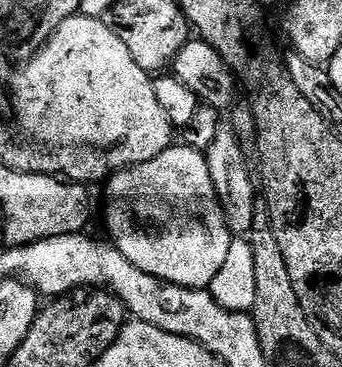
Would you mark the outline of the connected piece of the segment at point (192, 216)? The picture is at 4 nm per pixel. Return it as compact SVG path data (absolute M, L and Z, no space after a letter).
M173 143L157 159L149 163L120 169L110 178L111 206L107 209L107 233L110 244L115 246L133 267L145 271L162 281L168 281L190 289L207 289L213 279L225 267L225 259L232 256L232 230L227 228L219 197L213 187L213 175L209 175L209 163L202 148L186 143Z

